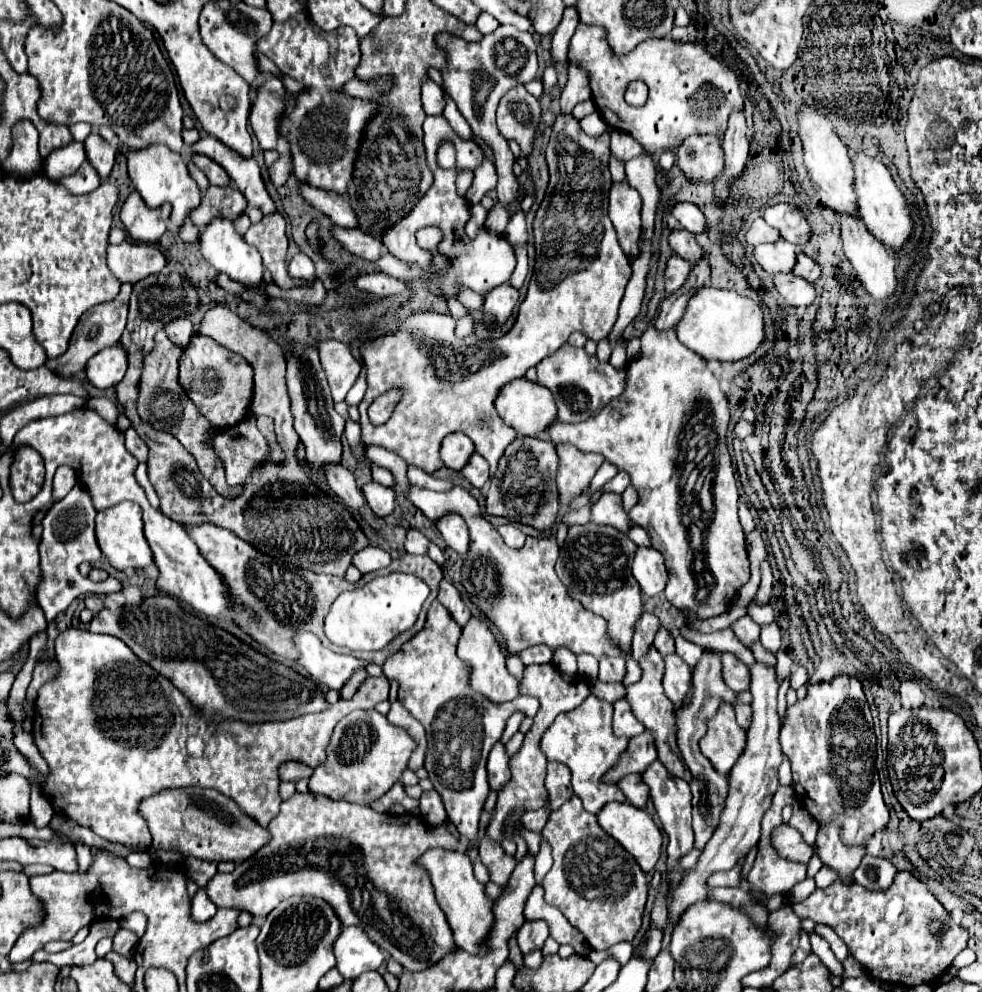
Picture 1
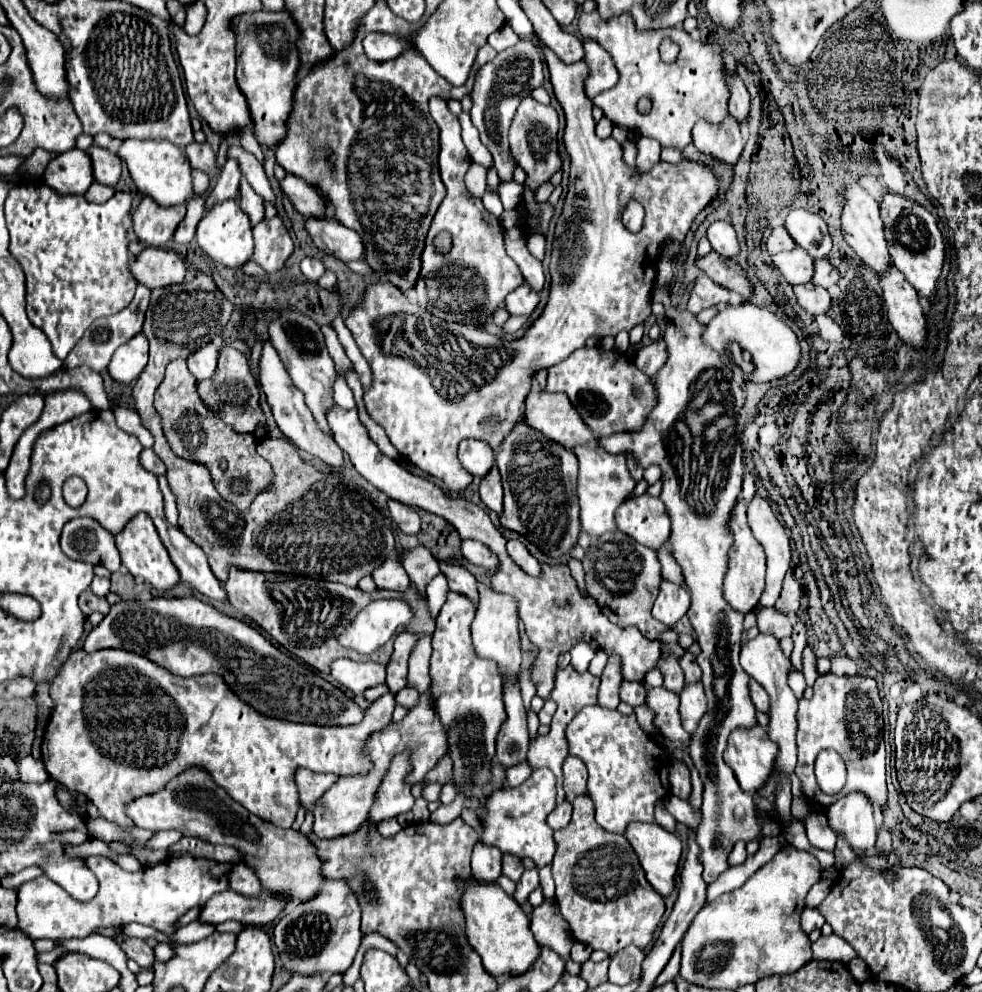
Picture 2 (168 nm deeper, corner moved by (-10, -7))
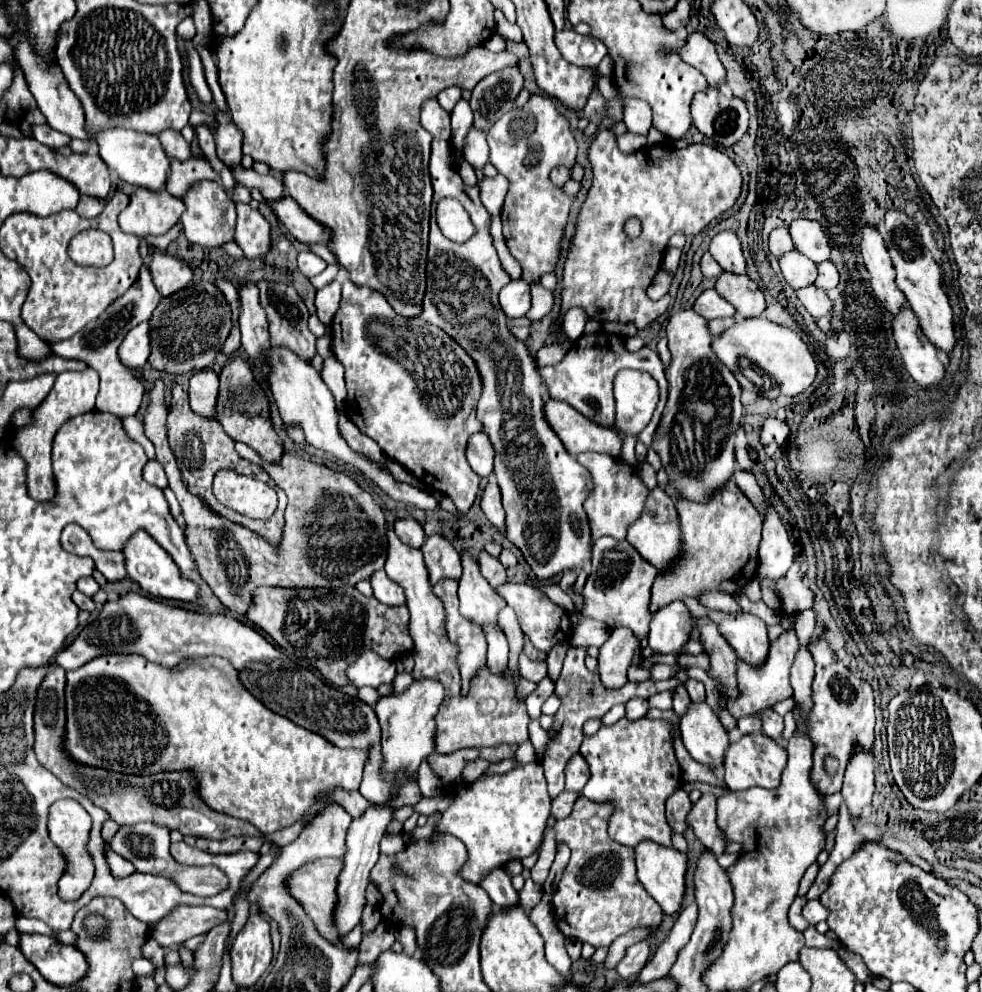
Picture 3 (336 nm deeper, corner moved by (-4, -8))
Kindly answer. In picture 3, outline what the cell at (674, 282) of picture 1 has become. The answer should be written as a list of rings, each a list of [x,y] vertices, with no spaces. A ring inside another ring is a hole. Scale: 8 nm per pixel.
[[[706,289],[702,291],[702,295],[696,299],[694,303],[694,311],[706,319],[714,319],[714,317],[732,317],[736,313],[736,309],[732,309],[732,305],[728,301],[724,301],[724,297],[720,297],[716,293],[716,289]]]

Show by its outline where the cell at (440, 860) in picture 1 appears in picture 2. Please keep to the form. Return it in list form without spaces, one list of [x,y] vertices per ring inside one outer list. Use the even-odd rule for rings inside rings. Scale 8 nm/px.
[[[474,880],[462,896],[462,908],[466,914],[468,942],[480,954],[482,964],[490,976],[520,976],[534,966],[542,948],[530,932],[530,918],[500,886],[482,886]]]

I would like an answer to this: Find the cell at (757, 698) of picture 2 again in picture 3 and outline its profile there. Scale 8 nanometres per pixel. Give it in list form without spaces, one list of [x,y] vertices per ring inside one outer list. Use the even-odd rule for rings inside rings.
[[[762,709],[760,713],[760,719],[762,719],[762,731],[764,731],[764,735],[768,735],[768,737],[772,737],[772,739],[780,739],[780,735],[782,735],[782,729],[784,729],[784,723],[782,723],[782,717],[774,711],[774,709]]]

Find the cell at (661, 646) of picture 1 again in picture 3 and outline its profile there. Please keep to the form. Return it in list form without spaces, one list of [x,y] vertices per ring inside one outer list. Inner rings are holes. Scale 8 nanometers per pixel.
[[[688,679],[684,683],[684,687],[686,687],[686,691],[688,691],[692,701],[702,701],[704,699],[704,683],[700,683],[696,679]]]

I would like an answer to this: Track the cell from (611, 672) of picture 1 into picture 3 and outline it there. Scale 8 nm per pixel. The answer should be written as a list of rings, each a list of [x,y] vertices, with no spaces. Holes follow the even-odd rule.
[[[632,697],[628,703],[626,703],[626,715],[628,719],[640,719],[644,717],[648,711],[648,701],[644,697]]]

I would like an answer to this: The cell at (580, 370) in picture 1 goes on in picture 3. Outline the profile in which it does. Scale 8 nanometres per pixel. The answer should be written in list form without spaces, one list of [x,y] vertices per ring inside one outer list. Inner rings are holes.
[[[614,333],[582,335],[578,341],[572,343],[572,347],[568,349],[566,357],[560,363],[550,365],[550,367],[542,367],[540,375],[542,375],[544,385],[550,391],[552,399],[558,399],[558,401],[564,401],[564,403],[572,405],[584,417],[588,417],[590,421],[594,421],[594,423],[598,423],[602,427],[616,429],[614,427],[614,423],[616,423],[616,403],[614,403],[614,395],[612,395],[612,379],[616,377],[616,373],[620,369],[626,369],[626,367],[650,373],[656,379],[658,389],[660,389],[660,403],[658,403],[658,407],[654,411],[654,417],[648,423],[648,427],[638,433],[638,441],[646,443],[648,448],[645,462],[652,465],[656,471],[659,471],[662,468],[662,464],[660,459],[658,459],[658,455],[652,451],[651,445],[654,431],[656,431],[656,427],[660,423],[662,409],[666,405],[668,383],[666,383],[666,377],[664,377],[664,365],[660,363],[658,355],[652,349],[640,349],[636,353],[630,353],[630,351],[624,349],[624,337],[622,335],[614,335]]]

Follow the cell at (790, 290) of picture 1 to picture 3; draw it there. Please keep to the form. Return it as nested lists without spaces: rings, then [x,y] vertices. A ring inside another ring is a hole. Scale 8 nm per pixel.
[[[816,285],[798,289],[796,295],[798,295],[798,299],[802,301],[802,305],[806,307],[806,311],[808,311],[814,319],[818,319],[818,317],[822,317],[822,315],[826,315],[826,313],[832,311],[832,301],[828,299],[826,291],[820,289],[820,287],[816,287]]]

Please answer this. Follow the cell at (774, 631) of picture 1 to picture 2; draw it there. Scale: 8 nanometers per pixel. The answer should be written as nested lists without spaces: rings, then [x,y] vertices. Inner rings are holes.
[[[762,608],[756,616],[758,616],[760,632],[772,634],[778,640],[792,634],[792,620],[786,614],[782,614],[774,608]]]

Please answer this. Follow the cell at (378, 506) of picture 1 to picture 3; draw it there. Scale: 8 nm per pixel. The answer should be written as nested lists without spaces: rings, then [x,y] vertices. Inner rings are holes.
[[[396,519],[394,531],[398,539],[410,547],[422,547],[424,543],[424,529],[416,519]]]

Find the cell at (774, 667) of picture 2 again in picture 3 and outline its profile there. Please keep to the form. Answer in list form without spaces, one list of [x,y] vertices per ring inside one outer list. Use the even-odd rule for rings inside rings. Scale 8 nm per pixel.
[[[686,597],[684,605],[690,609],[694,617],[712,617],[712,621],[718,623],[720,631],[724,631],[724,637],[728,639],[728,643],[736,649],[736,655],[740,657],[740,661],[752,667],[764,665],[764,661],[768,659],[770,641],[768,641],[766,623],[762,619],[748,613],[726,617],[718,611],[706,609],[692,597]]]

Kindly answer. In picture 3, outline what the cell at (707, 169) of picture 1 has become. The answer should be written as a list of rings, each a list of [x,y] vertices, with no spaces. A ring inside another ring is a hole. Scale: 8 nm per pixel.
[[[708,87],[692,99],[692,125],[722,147],[734,147],[748,129],[748,109],[742,99]]]

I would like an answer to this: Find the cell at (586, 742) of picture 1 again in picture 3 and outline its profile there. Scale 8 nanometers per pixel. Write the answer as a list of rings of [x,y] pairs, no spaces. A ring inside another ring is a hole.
[[[624,717],[610,727],[600,727],[598,733],[588,735],[582,741],[580,755],[590,765],[590,779],[582,789],[582,795],[596,803],[608,803],[614,809],[608,819],[608,835],[622,845],[634,847],[642,839],[652,839],[660,845],[670,845],[672,829],[664,815],[664,803],[668,795],[672,795],[674,789],[680,785],[680,767],[674,757],[670,729],[672,727],[666,721],[650,721],[648,717],[642,717],[640,721],[630,721],[628,717]]]

